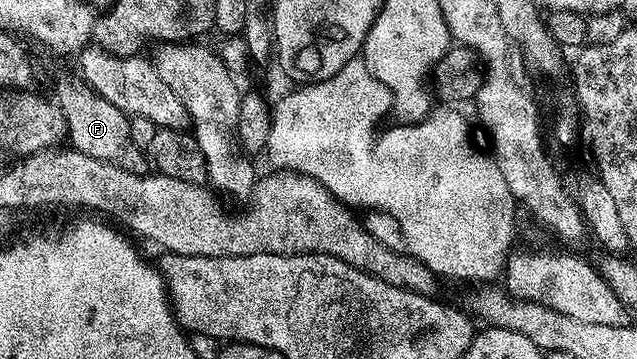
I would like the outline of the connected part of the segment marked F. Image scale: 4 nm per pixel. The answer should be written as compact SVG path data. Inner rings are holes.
M73 75L71 76L60 77L55 82L54 93L52 93L54 103L62 109L66 119L69 147L97 160L121 161L121 156L125 154L130 144L130 120L126 113L97 96L85 84L79 82Z

